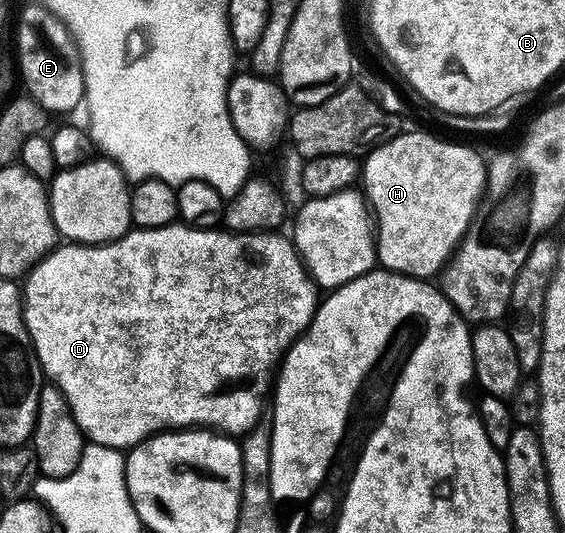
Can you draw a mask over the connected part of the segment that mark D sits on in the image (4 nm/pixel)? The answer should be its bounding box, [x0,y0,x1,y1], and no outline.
[22,223,318,451]

